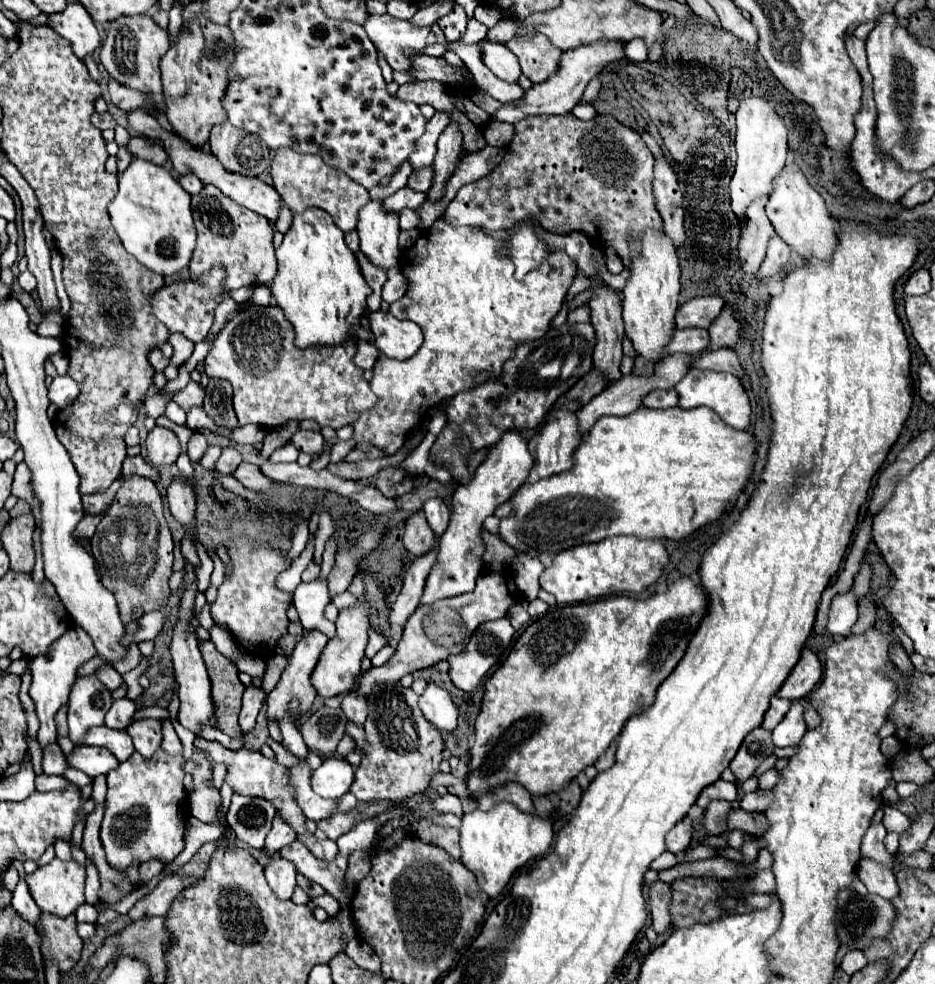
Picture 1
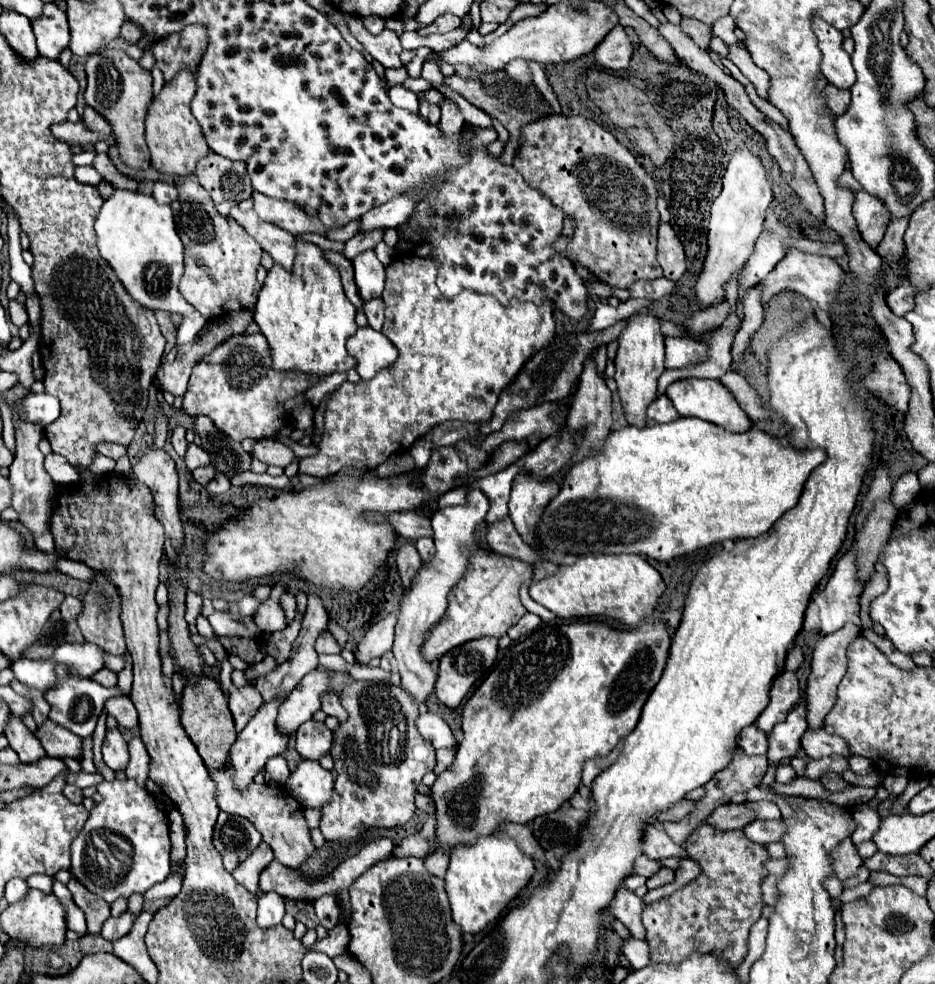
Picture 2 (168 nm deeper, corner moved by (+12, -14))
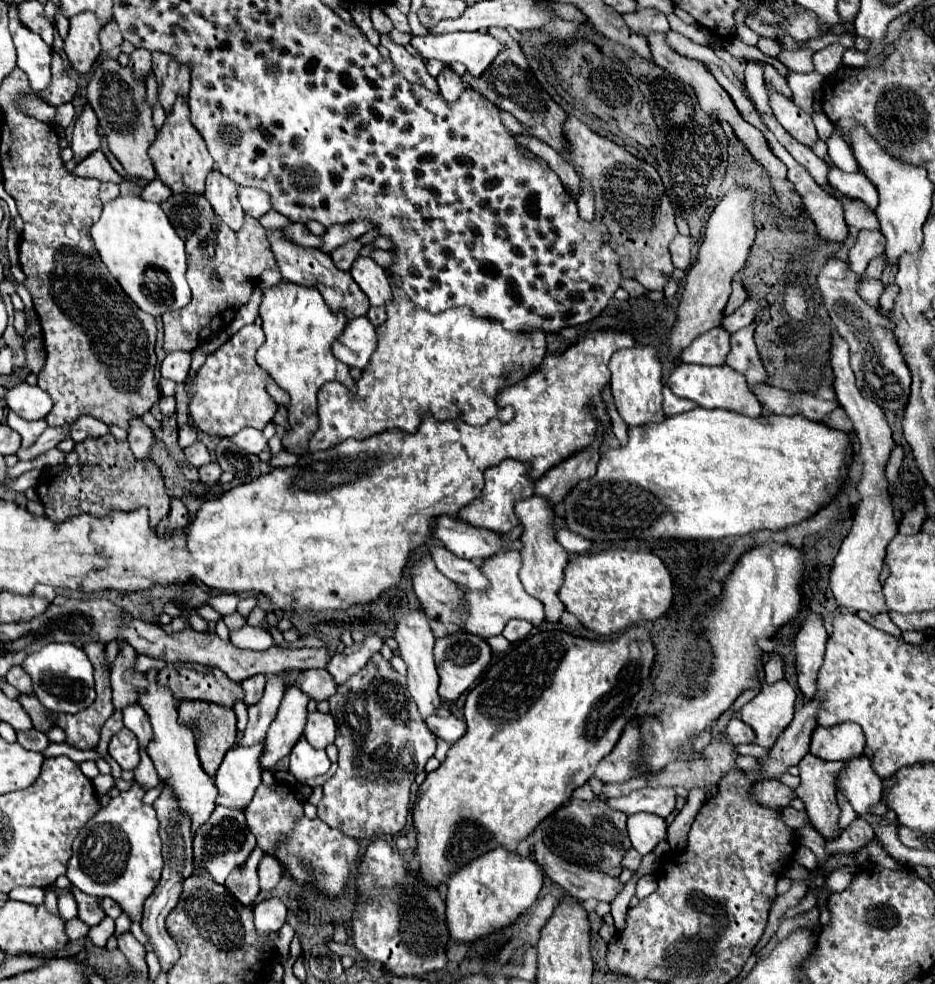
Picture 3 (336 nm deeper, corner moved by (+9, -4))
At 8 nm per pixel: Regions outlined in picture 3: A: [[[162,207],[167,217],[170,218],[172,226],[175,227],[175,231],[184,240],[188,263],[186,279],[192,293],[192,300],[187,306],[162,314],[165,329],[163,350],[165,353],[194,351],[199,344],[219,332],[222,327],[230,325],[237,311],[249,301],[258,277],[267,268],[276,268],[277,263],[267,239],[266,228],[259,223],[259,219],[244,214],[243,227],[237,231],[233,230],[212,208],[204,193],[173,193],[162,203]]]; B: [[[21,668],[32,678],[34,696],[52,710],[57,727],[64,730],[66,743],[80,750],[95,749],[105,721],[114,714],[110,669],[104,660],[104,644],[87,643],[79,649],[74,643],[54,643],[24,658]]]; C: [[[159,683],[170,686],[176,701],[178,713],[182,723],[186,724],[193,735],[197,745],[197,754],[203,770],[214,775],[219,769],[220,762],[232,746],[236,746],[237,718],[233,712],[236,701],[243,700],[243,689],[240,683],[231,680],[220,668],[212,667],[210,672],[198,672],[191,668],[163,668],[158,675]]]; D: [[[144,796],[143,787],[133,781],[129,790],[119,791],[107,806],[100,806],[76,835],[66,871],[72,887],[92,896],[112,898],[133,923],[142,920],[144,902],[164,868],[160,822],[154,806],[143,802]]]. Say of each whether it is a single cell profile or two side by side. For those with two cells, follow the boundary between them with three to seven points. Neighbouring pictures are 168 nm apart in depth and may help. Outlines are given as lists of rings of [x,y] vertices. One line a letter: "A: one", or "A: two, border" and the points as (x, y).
A: one
B: two, border (81, 649), (94, 668), (95, 697), (81, 711), (55, 714)
C: two, border (178, 701), (184, 699), (205, 699), (232, 709)
D: one

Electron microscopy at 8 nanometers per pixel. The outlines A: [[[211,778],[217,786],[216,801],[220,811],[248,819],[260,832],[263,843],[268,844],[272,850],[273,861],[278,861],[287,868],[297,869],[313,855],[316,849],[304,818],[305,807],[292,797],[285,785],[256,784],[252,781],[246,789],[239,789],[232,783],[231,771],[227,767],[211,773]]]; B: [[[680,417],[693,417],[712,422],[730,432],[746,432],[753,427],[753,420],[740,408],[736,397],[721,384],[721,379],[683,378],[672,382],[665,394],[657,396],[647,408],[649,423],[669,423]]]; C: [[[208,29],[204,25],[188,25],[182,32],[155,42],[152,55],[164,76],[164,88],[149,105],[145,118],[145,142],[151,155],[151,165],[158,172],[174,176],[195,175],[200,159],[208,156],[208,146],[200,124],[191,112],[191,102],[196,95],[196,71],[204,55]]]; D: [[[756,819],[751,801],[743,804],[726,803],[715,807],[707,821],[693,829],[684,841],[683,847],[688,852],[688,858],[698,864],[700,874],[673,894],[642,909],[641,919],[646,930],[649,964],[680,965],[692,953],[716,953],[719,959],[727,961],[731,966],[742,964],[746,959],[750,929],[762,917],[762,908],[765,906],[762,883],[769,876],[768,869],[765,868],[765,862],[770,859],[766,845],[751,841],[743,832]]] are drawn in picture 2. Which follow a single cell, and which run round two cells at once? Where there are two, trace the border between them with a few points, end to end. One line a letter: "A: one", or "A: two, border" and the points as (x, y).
A: one
B: two, border (665, 394), (672, 405), (681, 416)
C: two, border (194, 73), (183, 69), (165, 83)
D: two, border (707, 820), (711, 825), (723, 830), (742, 829)

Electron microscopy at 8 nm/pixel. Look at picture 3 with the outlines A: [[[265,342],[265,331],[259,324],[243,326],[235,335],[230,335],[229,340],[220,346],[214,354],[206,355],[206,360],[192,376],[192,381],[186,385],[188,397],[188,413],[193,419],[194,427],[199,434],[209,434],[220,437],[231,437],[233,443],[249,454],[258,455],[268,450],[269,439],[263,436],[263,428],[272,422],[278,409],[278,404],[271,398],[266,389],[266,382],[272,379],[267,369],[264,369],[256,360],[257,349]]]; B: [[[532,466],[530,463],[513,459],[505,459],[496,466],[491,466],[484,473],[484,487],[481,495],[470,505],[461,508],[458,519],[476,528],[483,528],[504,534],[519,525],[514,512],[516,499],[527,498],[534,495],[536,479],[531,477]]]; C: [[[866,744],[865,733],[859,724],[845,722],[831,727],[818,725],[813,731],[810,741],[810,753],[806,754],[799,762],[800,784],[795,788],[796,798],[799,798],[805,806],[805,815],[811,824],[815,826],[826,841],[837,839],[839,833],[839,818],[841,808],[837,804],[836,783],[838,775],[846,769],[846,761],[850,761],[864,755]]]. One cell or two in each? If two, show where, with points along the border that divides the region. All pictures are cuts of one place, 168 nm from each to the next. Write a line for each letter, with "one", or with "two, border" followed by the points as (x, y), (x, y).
A: two, border (261, 430), (256, 427), (247, 426), (230, 436)
B: one
C: two, border (810, 753), (823, 760), (845, 761)

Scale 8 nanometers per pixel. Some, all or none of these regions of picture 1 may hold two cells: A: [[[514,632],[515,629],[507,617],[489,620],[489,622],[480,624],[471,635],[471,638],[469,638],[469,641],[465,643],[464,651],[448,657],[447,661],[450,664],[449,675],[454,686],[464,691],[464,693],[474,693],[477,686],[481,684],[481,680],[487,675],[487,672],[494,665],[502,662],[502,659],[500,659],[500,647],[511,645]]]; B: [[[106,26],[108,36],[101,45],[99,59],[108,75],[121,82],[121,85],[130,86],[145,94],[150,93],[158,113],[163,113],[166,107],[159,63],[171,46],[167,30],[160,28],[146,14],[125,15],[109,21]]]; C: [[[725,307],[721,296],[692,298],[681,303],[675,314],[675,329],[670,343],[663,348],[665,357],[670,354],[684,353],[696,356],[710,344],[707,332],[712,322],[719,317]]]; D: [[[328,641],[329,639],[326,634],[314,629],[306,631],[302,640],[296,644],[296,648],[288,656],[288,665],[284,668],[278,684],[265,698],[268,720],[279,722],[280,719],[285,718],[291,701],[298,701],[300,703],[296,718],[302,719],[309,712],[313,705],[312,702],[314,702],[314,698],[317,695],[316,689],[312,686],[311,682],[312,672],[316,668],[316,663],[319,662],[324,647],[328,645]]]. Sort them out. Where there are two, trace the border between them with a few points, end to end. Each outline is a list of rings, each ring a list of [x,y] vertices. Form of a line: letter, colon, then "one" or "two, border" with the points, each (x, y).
A: one
B: one
C: two, border (675, 329), (690, 326), (706, 329)
D: one

